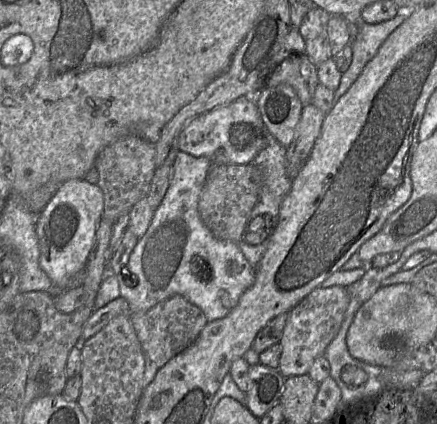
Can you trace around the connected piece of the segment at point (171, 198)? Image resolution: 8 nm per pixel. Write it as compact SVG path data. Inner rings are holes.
M179 151L173 164L173 178L162 202L155 209L146 233L138 239L125 270L116 276L120 297L128 302L131 314L145 312L173 295L181 295L199 307L207 321L212 322L225 317L230 311L221 302L221 290L230 295L232 310L238 304L241 295L254 284L256 269L245 258L238 243L215 237L200 218L198 203L210 169L210 158L195 157ZM200 257L204 263L199 268L199 264L194 262L194 258Z

